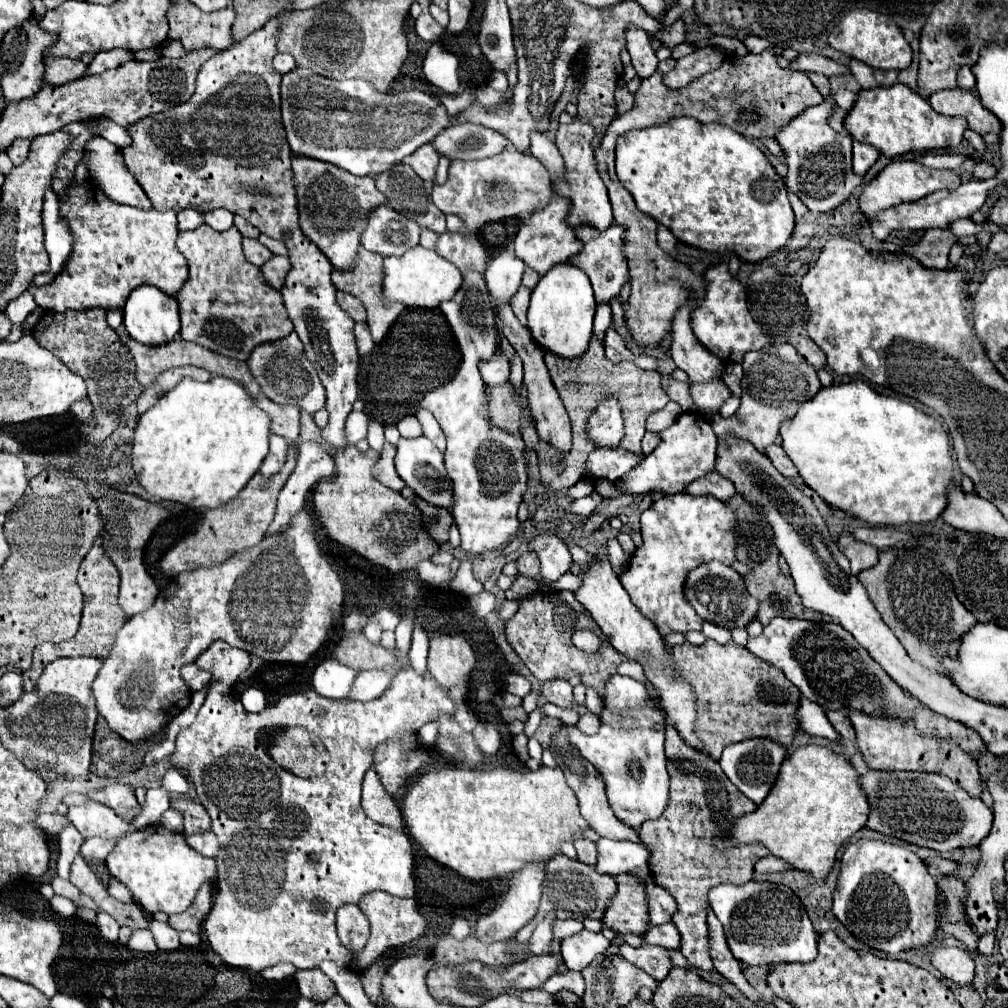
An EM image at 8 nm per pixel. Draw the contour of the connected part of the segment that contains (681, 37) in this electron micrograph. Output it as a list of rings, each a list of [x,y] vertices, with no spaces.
[[[678,20],[672,26],[660,26],[658,34],[654,34],[652,38],[660,40],[662,46],[666,46],[666,48],[674,48],[676,44],[686,42],[686,24],[684,24],[684,20]]]

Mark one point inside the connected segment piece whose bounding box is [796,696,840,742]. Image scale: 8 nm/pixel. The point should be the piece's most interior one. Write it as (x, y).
(811, 718)

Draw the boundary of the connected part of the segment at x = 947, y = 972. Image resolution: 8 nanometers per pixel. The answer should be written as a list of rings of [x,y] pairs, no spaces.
[[[940,948],[930,954],[934,968],[958,986],[970,986],[974,980],[974,960],[966,950]]]

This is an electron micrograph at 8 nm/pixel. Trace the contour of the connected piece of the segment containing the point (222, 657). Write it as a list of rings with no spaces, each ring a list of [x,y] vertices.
[[[222,640],[212,642],[196,660],[198,668],[214,672],[218,680],[214,684],[224,684],[224,688],[232,688],[236,674],[242,674],[250,666],[250,654],[234,648]]]

